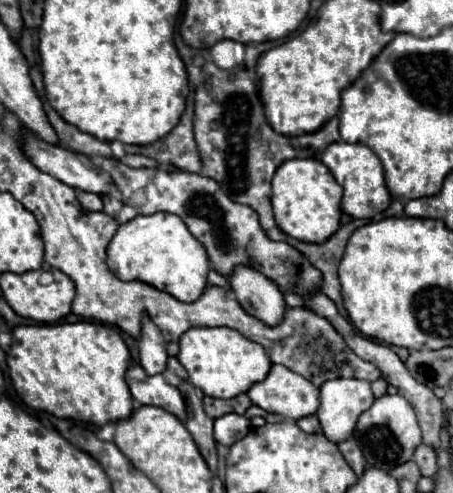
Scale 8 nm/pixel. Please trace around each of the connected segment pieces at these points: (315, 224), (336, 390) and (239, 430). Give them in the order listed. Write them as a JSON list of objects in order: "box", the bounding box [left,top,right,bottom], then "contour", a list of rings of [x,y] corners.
[{"box":[273,158,343,242],"contour":[[[291,158],[285,160],[273,176],[273,214],[277,226],[291,238],[301,242],[325,242],[337,232],[341,220],[341,196],[343,188],[335,182],[333,174],[315,158]]]},{"box":[317,378,373,444],"contour":[[[337,378],[325,382],[319,388],[317,410],[323,434],[335,444],[349,438],[359,414],[363,414],[373,400],[371,384],[367,380]]]},{"box":[215,414,251,446],"contour":[[[225,414],[223,418],[215,420],[215,440],[223,446],[231,446],[237,440],[245,438],[251,430],[251,424],[241,414]]]}]

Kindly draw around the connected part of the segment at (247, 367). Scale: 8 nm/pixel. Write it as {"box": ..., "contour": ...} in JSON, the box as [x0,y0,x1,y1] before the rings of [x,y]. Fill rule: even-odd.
{"box":[179,328,271,398],"contour":[[[189,328],[179,338],[179,362],[189,374],[189,382],[213,398],[235,398],[247,392],[253,384],[265,380],[271,370],[271,360],[261,344],[245,338],[241,332],[231,328]]]}

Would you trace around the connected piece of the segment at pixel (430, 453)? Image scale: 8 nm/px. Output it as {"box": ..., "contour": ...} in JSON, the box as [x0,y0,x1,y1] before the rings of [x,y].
{"box":[413,444,437,476],"contour":[[[421,444],[415,450],[413,460],[419,466],[419,470],[421,470],[423,476],[435,476],[435,472],[437,472],[437,456],[435,456],[435,450],[431,446]]]}

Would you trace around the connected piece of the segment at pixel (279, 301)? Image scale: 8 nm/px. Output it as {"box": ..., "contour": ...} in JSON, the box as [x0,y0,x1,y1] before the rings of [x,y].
{"box":[229,266,287,326],"contour":[[[237,266],[229,276],[229,282],[235,290],[237,302],[267,326],[277,326],[283,322],[283,310],[287,308],[281,290],[267,280],[261,272],[249,266]]]}

